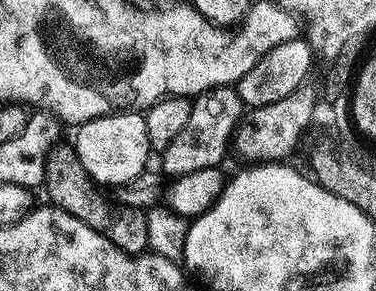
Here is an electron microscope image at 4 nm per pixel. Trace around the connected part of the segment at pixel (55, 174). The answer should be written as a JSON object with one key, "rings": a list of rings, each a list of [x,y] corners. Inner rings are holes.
{"rings":[[[59,144],[48,156],[45,189],[51,199],[49,202],[55,208],[72,214],[74,218],[80,219],[97,233],[102,233],[130,256],[139,256],[148,249],[147,214],[143,210],[130,208],[130,206],[114,207],[111,200],[106,197],[105,200],[100,193],[102,191],[98,190],[97,184],[80,163],[78,153],[71,144]]]}

